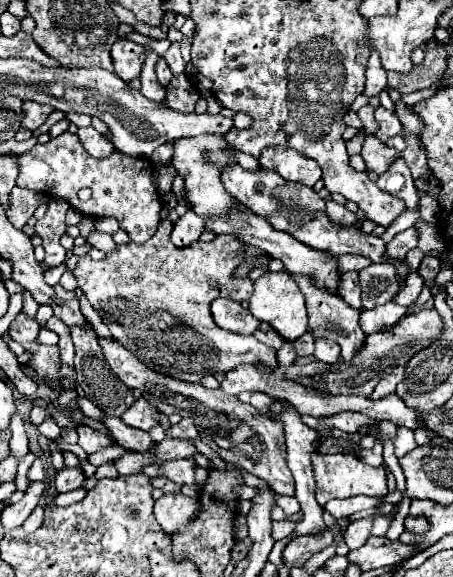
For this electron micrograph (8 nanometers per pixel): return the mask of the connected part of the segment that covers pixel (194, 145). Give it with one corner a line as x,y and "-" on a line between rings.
198,135
192,139
176,139
174,141
174,157
172,157
174,169
178,171
178,175
184,177
184,187
188,189
192,209
200,217
204,217
206,225
212,227
216,231
216,235
230,233
226,215
238,203
232,195
228,195
228,191
224,191
224,185
220,183
220,167
224,167
224,163
234,161
230,155
224,153
226,147
230,147
230,145
224,143
224,137
218,137
218,135

